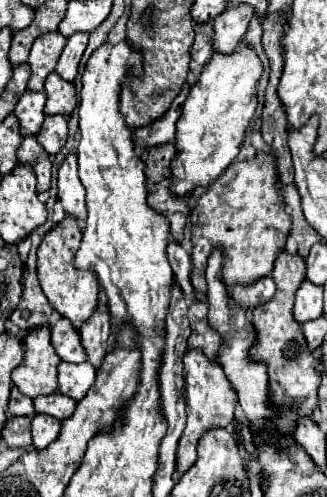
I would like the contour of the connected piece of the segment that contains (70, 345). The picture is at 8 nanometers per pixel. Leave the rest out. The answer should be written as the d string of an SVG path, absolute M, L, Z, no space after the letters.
M60 318L50 328L50 334L52 334L52 346L64 362L72 362L72 364L86 362L86 354L84 354L84 348L80 344L80 334L74 330L70 320Z

